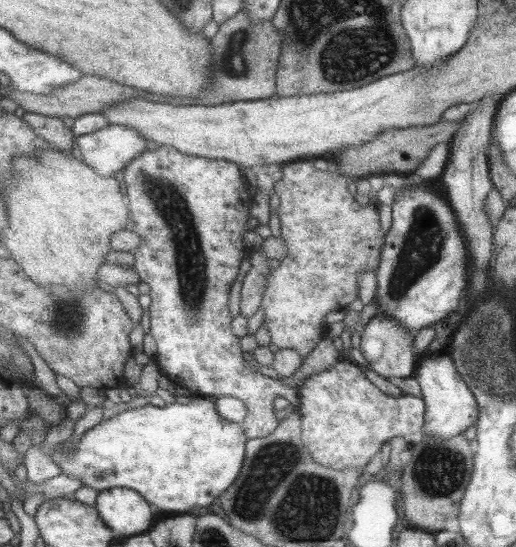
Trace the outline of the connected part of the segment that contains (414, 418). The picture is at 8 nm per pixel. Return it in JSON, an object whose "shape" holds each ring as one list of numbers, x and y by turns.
{"shape":[[340,360,329,370,307,377,298,388,301,404,301,438,314,461,334,469,364,468,378,454,386,453,390,440,396,436,420,433,425,424,425,401,406,392,400,397,382,393,369,379,363,368,352,361]]}

